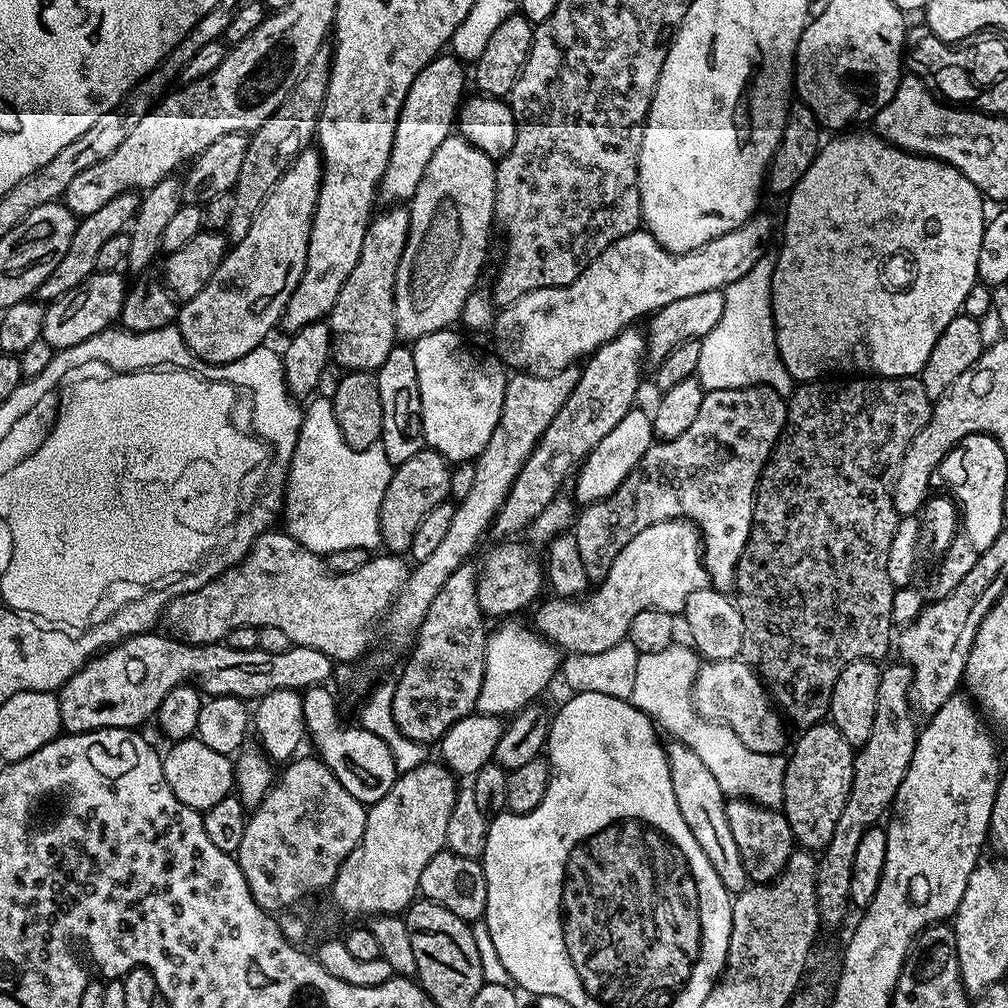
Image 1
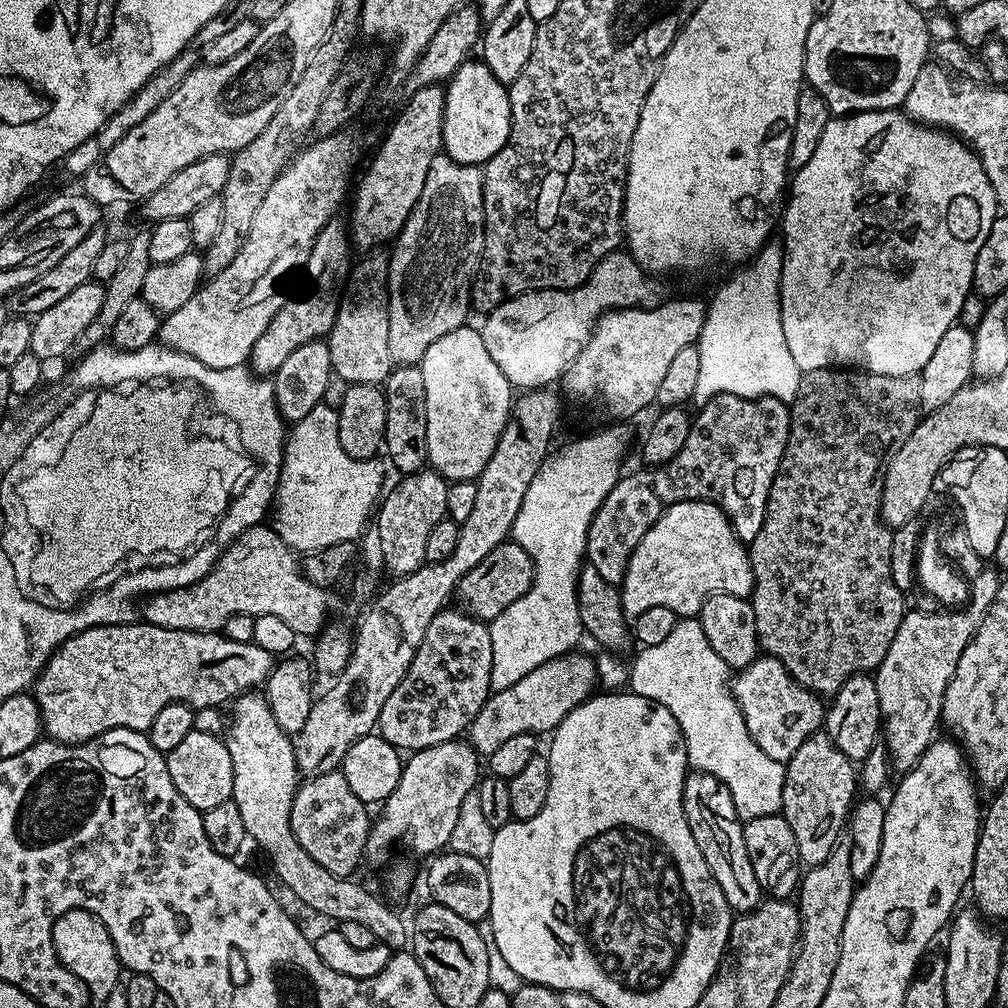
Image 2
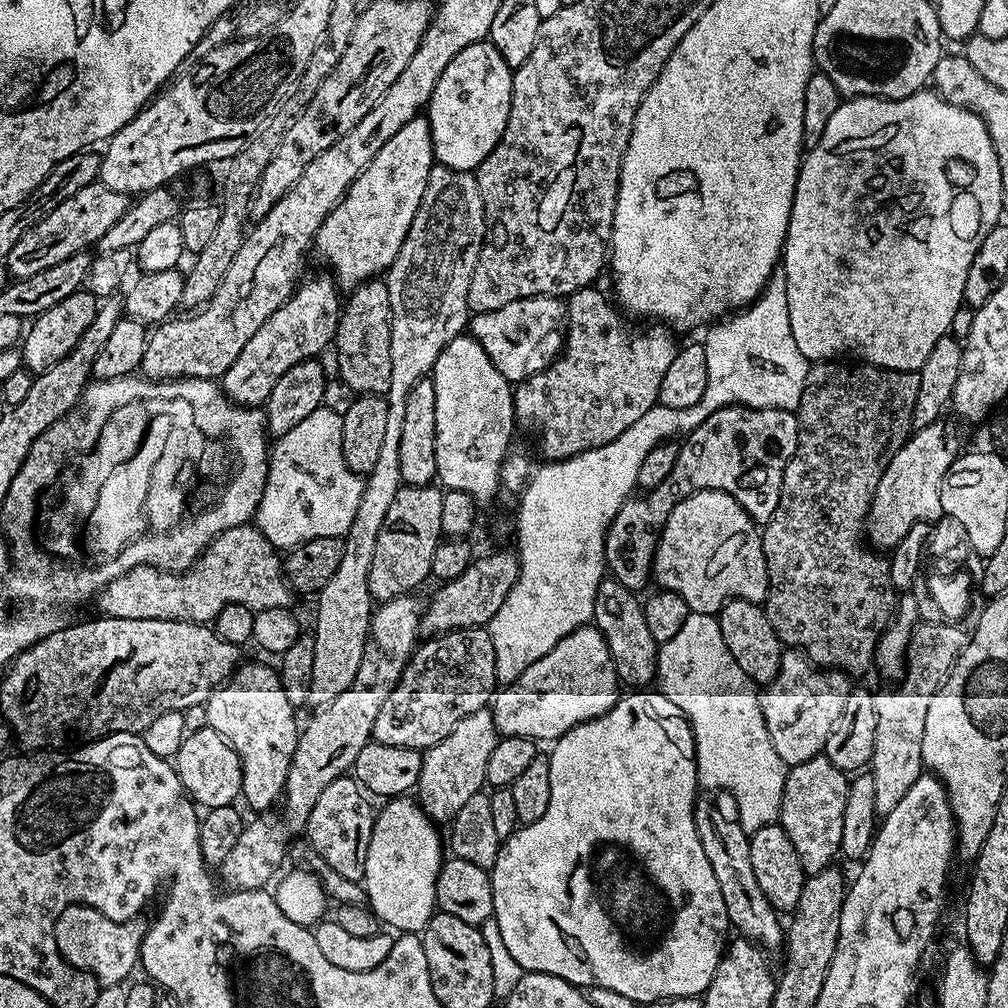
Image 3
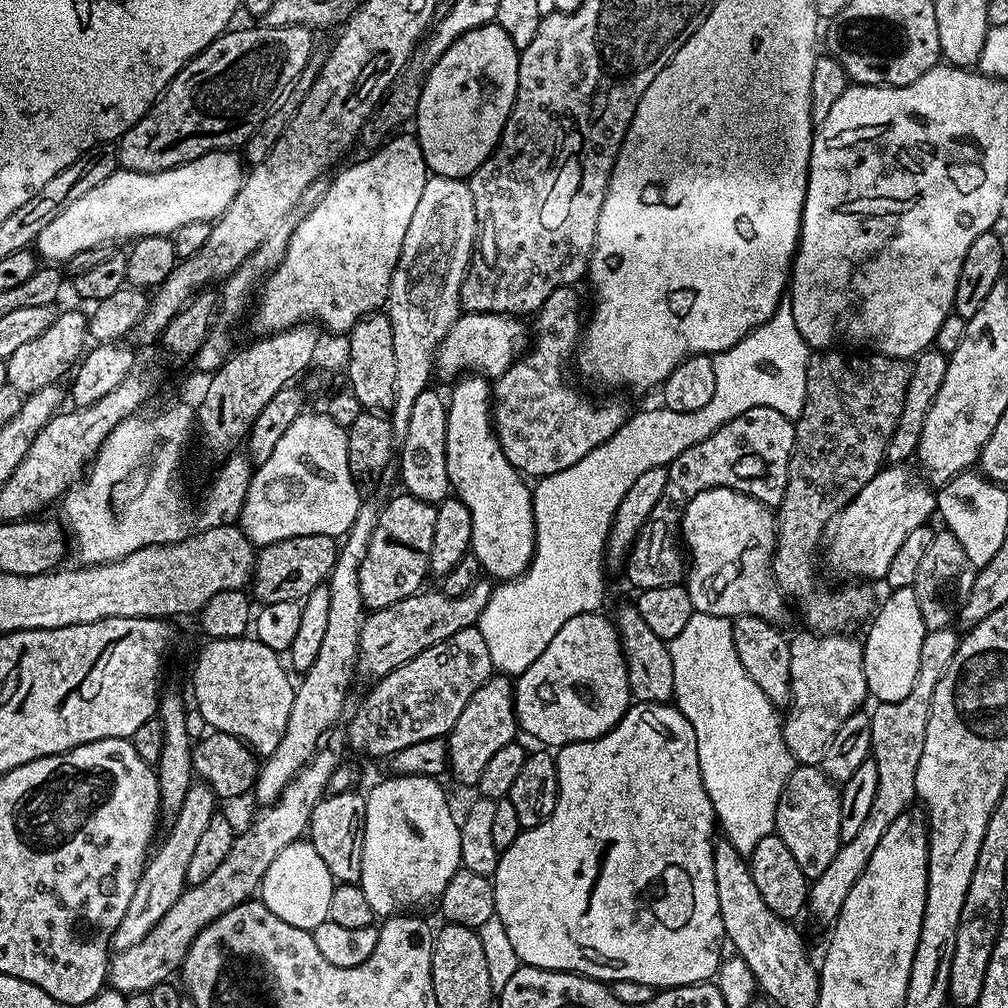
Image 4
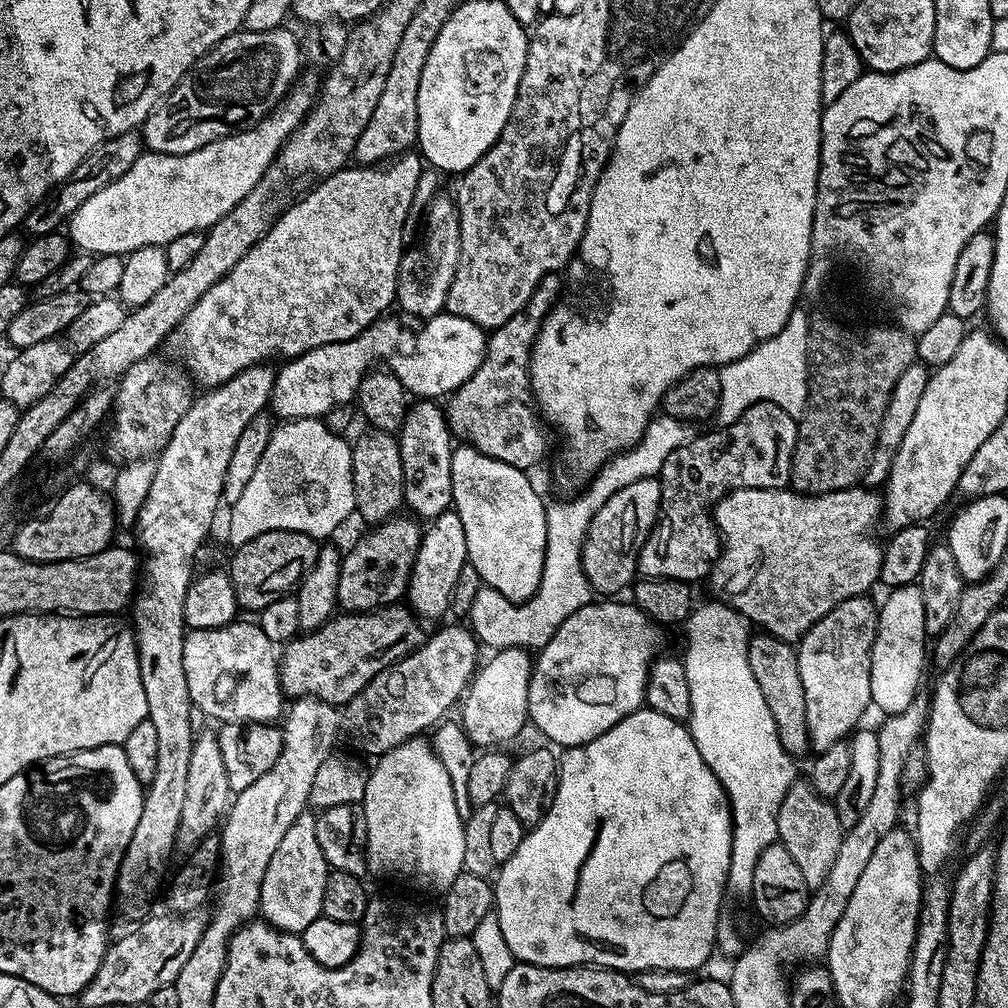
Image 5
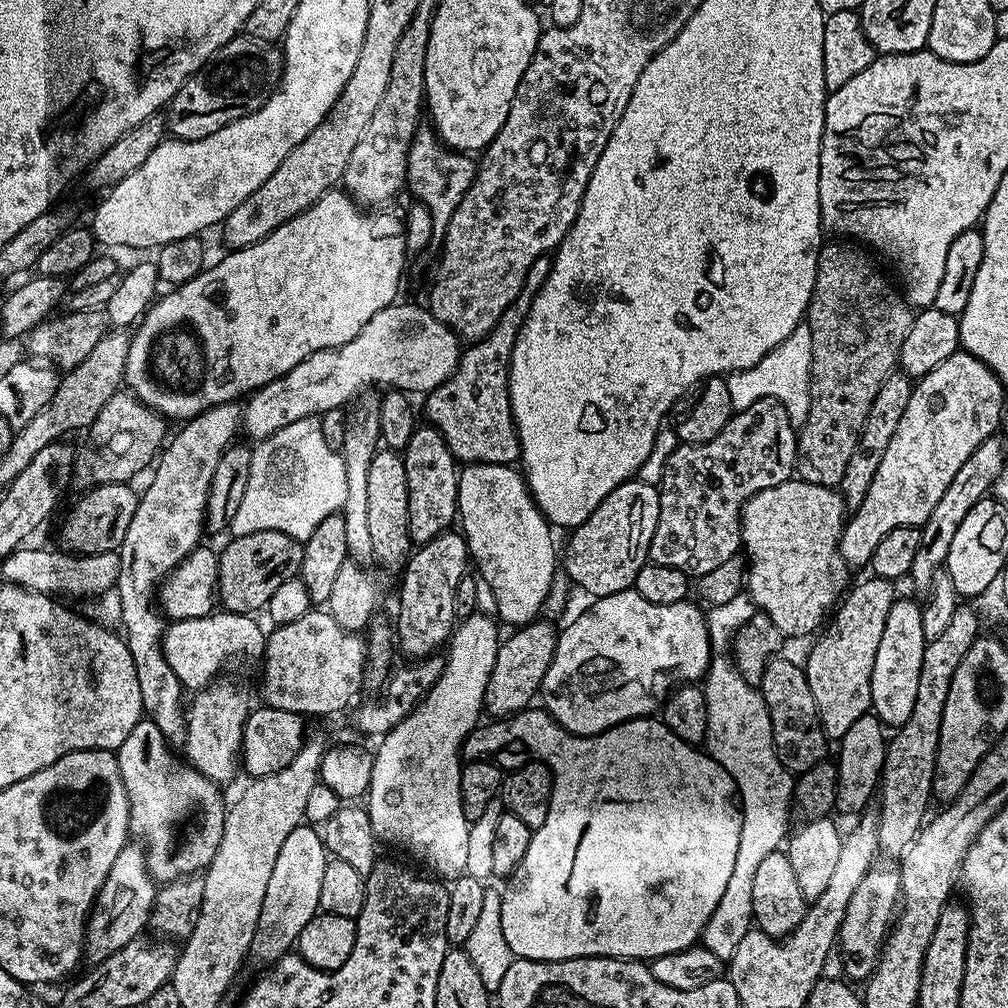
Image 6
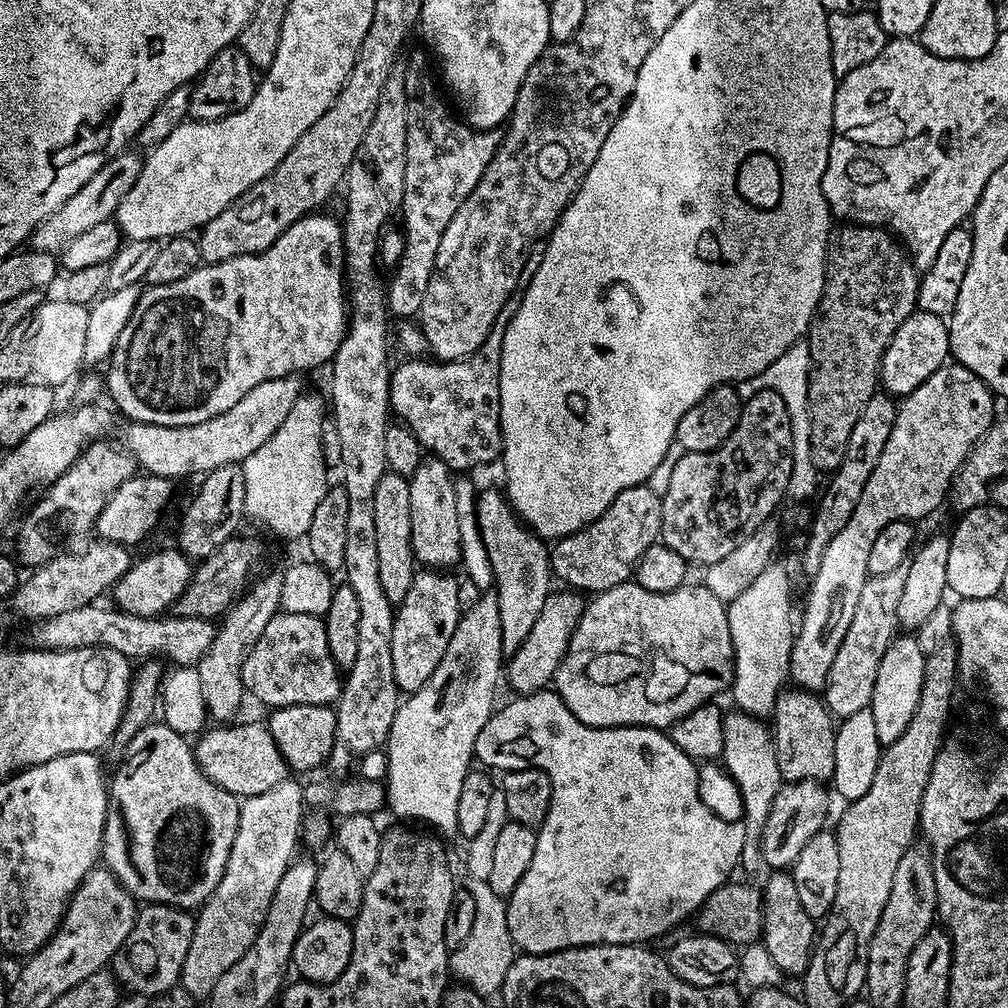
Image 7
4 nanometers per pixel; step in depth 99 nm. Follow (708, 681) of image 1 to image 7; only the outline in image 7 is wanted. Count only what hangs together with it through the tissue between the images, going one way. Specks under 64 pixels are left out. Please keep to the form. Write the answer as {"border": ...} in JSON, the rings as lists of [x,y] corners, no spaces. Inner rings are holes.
{"border":[[[899,568],[890,574],[869,576],[866,586],[862,586],[854,619],[850,621],[850,630],[846,630],[842,646],[838,646],[834,666],[830,666],[828,683],[822,689],[822,699],[833,717],[843,718],[858,714],[858,710],[867,708],[872,703],[875,678],[878,676],[883,655],[898,632],[896,611],[898,601],[902,599],[902,585],[905,582],[904,568]]]}

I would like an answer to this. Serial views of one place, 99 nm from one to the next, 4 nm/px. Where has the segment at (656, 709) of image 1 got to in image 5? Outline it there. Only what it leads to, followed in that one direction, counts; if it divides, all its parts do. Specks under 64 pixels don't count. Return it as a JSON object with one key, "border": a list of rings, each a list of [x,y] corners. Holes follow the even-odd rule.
{"border":[[[697,603],[686,621],[688,641],[685,642],[682,653],[686,683],[690,686],[690,714],[686,727],[692,733],[694,746],[698,746],[698,754],[702,754],[706,766],[710,766],[718,782],[722,782],[728,795],[728,805],[732,807],[732,845],[727,891],[731,895],[733,892],[736,896],[748,898],[751,897],[754,886],[754,866],[758,866],[762,850],[777,843],[778,810],[782,806],[782,798],[786,798],[786,790],[790,790],[790,786],[798,779],[797,761],[786,754],[786,750],[782,750],[770,706],[766,706],[766,698],[762,698],[762,690],[758,687],[758,678],[754,678],[750,671],[750,622],[728,604],[711,603]]]}

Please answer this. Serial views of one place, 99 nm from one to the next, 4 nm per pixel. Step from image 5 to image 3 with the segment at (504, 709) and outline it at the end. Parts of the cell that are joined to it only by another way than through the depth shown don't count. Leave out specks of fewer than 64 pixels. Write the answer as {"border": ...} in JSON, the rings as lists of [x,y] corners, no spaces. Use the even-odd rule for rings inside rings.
{"border":[[[488,708],[474,710],[474,714],[466,714],[442,742],[423,753],[422,774],[418,774],[418,782],[414,789],[418,803],[434,822],[450,822],[462,810],[462,805],[486,784],[486,761],[494,750],[498,733],[492,714]]]}

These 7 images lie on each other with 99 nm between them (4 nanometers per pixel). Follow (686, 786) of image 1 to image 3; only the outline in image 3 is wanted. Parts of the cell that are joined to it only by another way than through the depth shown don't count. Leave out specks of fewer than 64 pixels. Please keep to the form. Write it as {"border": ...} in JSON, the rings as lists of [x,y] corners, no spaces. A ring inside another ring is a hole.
{"border":[[[708,790],[697,795],[694,822],[698,838],[702,842],[702,850],[706,850],[706,858],[710,858],[710,866],[714,869],[714,878],[718,878],[718,890],[722,890],[722,902],[726,902],[729,925],[735,931],[737,928],[740,931],[737,933],[743,939],[751,940],[765,950],[779,949],[786,939],[786,928],[776,909],[770,906],[770,902],[766,902],[766,894],[762,894],[758,878],[754,878],[754,866],[750,863],[750,836],[742,830],[739,820],[736,819],[736,803],[732,795],[719,790]]]}

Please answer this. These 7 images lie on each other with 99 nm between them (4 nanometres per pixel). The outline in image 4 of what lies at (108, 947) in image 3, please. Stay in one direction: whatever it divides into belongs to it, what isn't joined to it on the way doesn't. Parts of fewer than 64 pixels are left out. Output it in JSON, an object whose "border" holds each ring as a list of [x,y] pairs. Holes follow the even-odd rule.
{"border":[[[203,782],[193,783],[190,790],[186,790],[186,802],[174,814],[172,825],[164,836],[164,841],[151,853],[150,859],[144,865],[144,872],[140,875],[138,886],[130,898],[130,906],[126,906],[126,914],[116,926],[115,932],[111,933],[110,944],[113,949],[123,950],[134,946],[134,942],[142,942],[154,926],[178,902],[178,898],[184,892],[188,879],[186,869],[190,866],[190,857],[199,841],[200,835],[206,831],[206,826],[212,816],[217,815],[218,798],[212,789]]]}

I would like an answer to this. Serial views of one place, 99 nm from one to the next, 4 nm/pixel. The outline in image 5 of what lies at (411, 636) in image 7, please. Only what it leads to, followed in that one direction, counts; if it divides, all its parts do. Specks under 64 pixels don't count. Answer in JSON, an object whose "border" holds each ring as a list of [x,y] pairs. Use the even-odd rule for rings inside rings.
{"border":[[[449,510],[427,521],[412,563],[412,573],[408,579],[407,607],[411,608],[424,622],[436,620],[439,616],[447,617],[452,607],[454,582],[458,582],[458,574],[462,566],[467,564],[469,562],[466,550],[466,530],[462,530],[462,518],[458,518],[454,510]]]}

